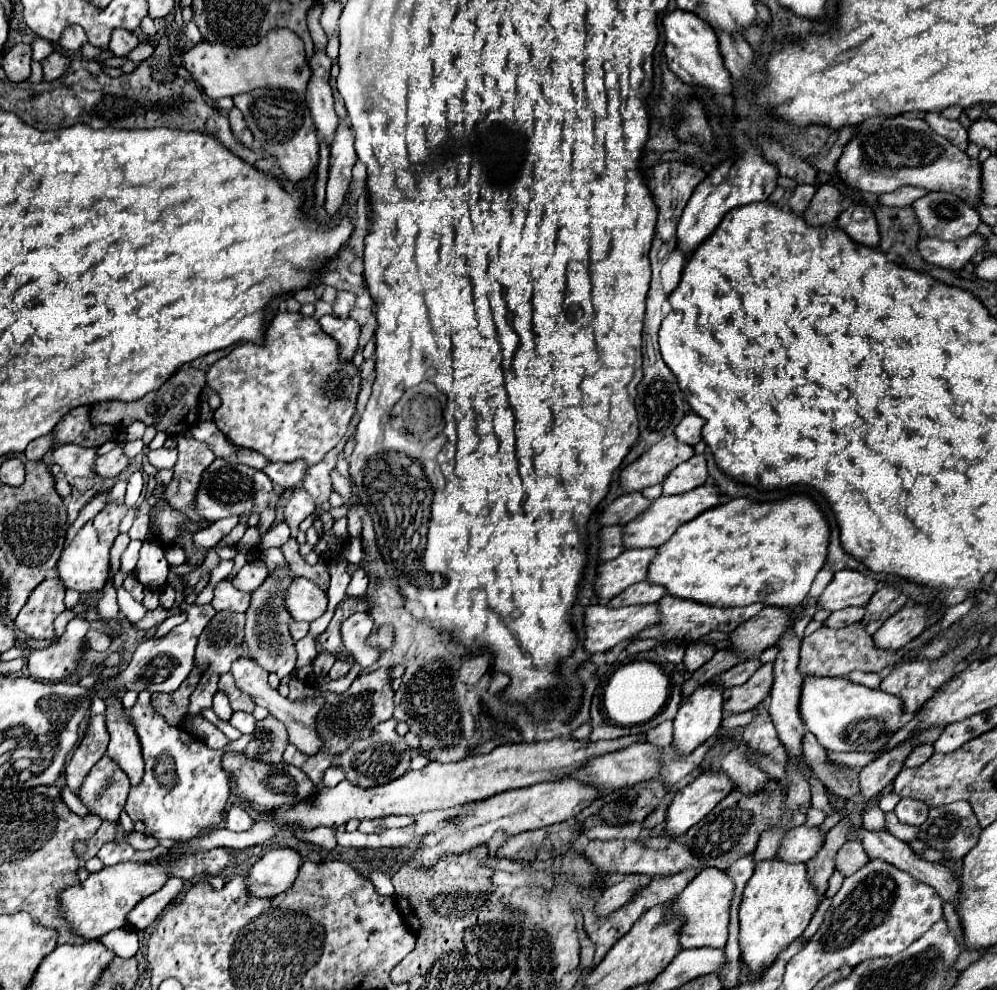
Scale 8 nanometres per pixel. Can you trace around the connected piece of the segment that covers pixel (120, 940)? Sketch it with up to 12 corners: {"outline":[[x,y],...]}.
{"outline":[[132,927],[112,931],[100,939],[118,957],[138,951]]}

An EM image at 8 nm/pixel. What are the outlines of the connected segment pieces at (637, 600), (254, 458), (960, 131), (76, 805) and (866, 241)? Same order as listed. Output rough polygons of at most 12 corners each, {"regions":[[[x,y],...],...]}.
{"regions":[[[640,581],[616,595],[608,607],[656,603],[666,589]],[[238,453],[238,459],[244,465],[252,465],[256,469],[264,469],[270,461],[260,455]],[[924,113],[924,121],[950,143],[966,149],[966,129],[942,117]],[[68,787],[62,799],[76,815],[86,815],[84,803]],[[850,207],[838,227],[866,247],[880,245],[878,221],[870,207]]]}

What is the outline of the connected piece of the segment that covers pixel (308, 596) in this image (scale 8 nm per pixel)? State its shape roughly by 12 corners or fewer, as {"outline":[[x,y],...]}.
{"outline":[[304,577],[292,581],[286,607],[292,619],[312,623],[328,597]]}

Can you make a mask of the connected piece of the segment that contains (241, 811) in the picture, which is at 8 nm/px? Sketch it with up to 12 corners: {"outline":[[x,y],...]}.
{"outline":[[232,805],[224,815],[226,829],[246,831],[252,817]]}

